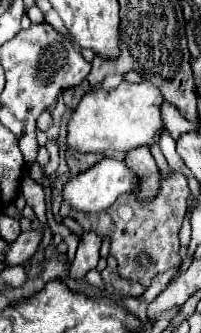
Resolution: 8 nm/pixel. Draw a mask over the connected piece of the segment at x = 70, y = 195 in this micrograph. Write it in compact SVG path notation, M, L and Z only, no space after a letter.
M104 156L98 164L88 168L86 172L80 172L78 176L70 178L64 186L64 200L72 204L72 208L82 212L100 212L110 208L122 194L130 194L132 190L140 188L140 178L126 166L124 160L114 160L110 156Z

